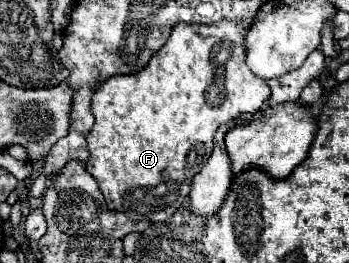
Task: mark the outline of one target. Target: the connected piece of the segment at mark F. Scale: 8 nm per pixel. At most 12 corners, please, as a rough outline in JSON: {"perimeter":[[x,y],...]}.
{"perimeter":[[250,23],[174,27],[96,89],[86,171],[166,223],[214,131],[270,97]]}

